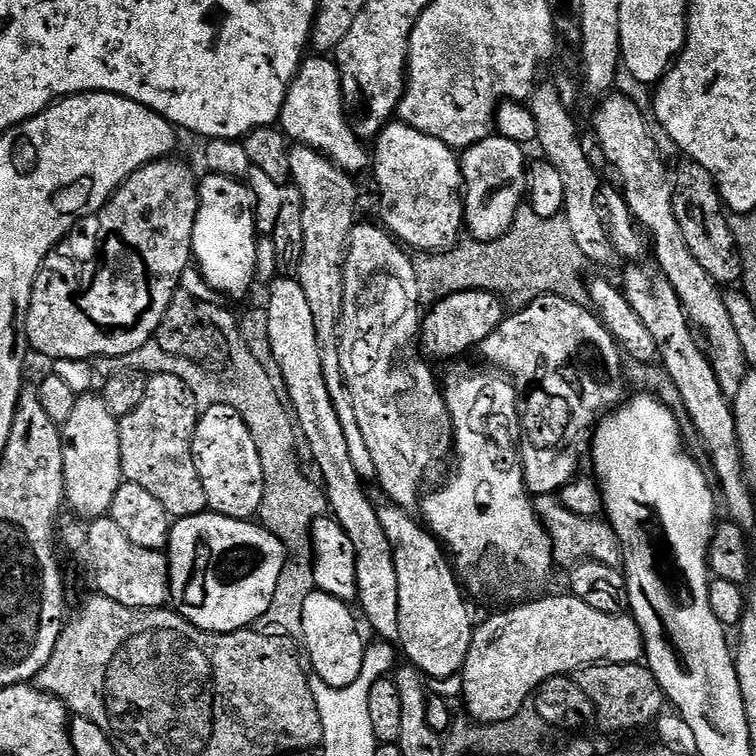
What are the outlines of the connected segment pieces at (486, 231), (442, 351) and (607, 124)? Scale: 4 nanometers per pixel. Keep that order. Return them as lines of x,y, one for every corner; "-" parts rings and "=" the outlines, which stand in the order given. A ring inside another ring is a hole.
493,134
461,153
464,179
464,218
469,235
480,241
496,240
508,232
514,214
527,193
528,161
523,145
=
470,290
469,292
451,292
448,296
435,301
432,313
422,320
422,331
418,337
425,357
436,360
452,360
463,352
479,349
480,344
503,322
506,309
505,301
494,292
-
424,343
424,348
423,348
=
609,94
597,104
600,105
596,108
596,140
605,158
616,167
620,175
619,183
625,202
650,241
650,252
656,255
655,267
659,275
678,294
684,313
698,329
702,340
704,335
703,343
706,345
708,361
712,364
714,378
724,395
731,398
738,394
738,386
746,371
742,342
738,342
738,330
734,330
734,322
730,322
730,310
726,310
724,292
713,282
710,274
702,270
694,254
690,254
686,238
682,238
682,226
678,226
678,218
674,218
670,168
668,172
660,157
660,148
652,137
652,128
640,109
643,107
623,94

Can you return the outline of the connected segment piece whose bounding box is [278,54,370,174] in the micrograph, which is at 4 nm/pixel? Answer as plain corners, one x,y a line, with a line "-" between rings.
312,54
301,63
288,93
284,99
284,105
280,111
279,127
289,141
305,148
312,148
315,152
323,152
328,159
333,160
343,172
357,174
364,167
369,167
370,152
366,149
365,141
360,140
354,134
354,130
348,124
348,114
344,111
344,91
340,85
340,70
331,59
320,54

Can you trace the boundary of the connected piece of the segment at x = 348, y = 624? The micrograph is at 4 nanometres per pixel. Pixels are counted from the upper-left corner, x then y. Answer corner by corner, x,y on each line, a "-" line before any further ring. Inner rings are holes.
319,590
312,592
302,606
303,645
306,646
306,658
309,667
319,680
331,688
345,688
357,681
362,672
362,662
366,651
358,624
347,603

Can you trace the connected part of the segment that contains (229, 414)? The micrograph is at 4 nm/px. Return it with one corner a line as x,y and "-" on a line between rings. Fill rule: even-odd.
214,405
199,413
192,453
194,466
198,466
198,478
202,478
202,490
206,490
209,509
226,518
252,520
262,506
262,458
258,458
254,434
250,434
234,406

